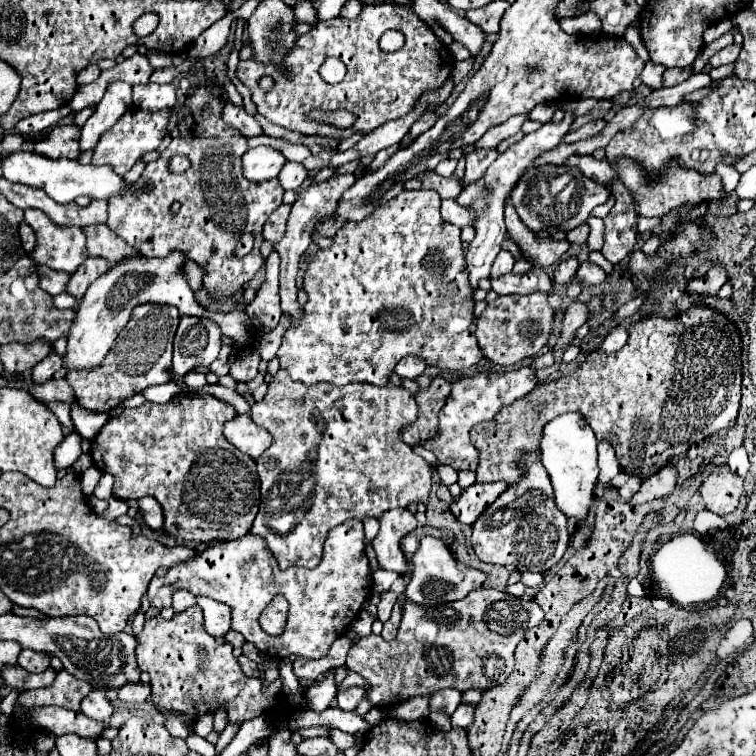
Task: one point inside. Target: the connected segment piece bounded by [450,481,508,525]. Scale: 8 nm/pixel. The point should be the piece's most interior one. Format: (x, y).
(473, 500)

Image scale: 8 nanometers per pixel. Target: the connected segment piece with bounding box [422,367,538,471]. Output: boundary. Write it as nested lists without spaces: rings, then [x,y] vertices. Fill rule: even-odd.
[[[520,367],[516,371],[506,371],[506,373],[476,373],[472,377],[462,377],[452,383],[450,395],[440,411],[440,423],[438,423],[438,433],[430,441],[422,441],[422,445],[432,451],[442,465],[450,465],[454,469],[470,469],[476,471],[478,467],[478,449],[470,443],[468,431],[480,421],[492,419],[500,407],[510,405],[512,401],[524,397],[534,389],[538,383],[534,371],[530,367]]]

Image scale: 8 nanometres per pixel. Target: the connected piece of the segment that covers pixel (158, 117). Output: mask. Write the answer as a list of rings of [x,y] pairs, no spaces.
[[[130,107],[122,119],[102,135],[100,143],[94,147],[92,163],[94,165],[112,165],[118,175],[124,175],[126,171],[132,169],[132,165],[148,151],[158,149],[162,137],[166,135],[166,125],[168,125],[168,115],[170,111],[158,111],[158,113],[146,113],[142,109]]]

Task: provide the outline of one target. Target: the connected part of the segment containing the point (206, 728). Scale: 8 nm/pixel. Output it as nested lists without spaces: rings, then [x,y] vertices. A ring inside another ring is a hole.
[[[206,713],[202,717],[198,717],[196,721],[196,727],[194,727],[194,733],[198,733],[200,737],[206,737],[214,727],[214,715],[212,713]]]

